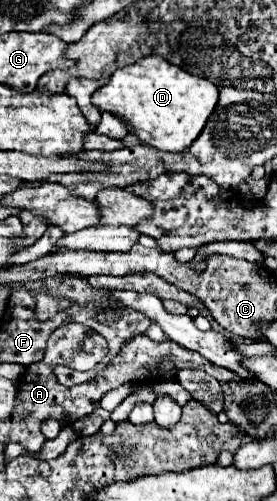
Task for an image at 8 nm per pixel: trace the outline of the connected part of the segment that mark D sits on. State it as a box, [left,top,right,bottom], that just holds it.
[92,55,218,153]

